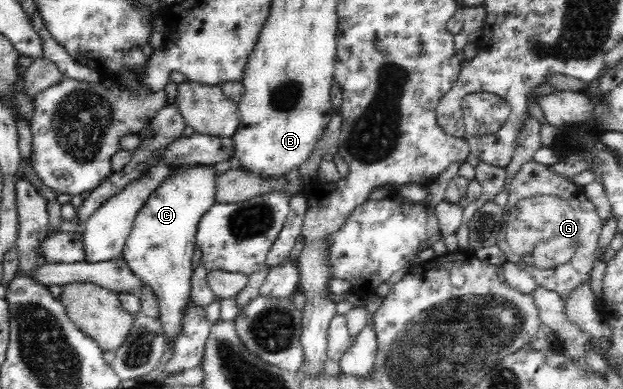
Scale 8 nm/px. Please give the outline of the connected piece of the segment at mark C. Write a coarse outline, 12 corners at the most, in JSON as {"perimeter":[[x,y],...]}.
{"perimeter":[[213,165],[149,195],[122,260],[158,299],[171,342],[190,301]]}

